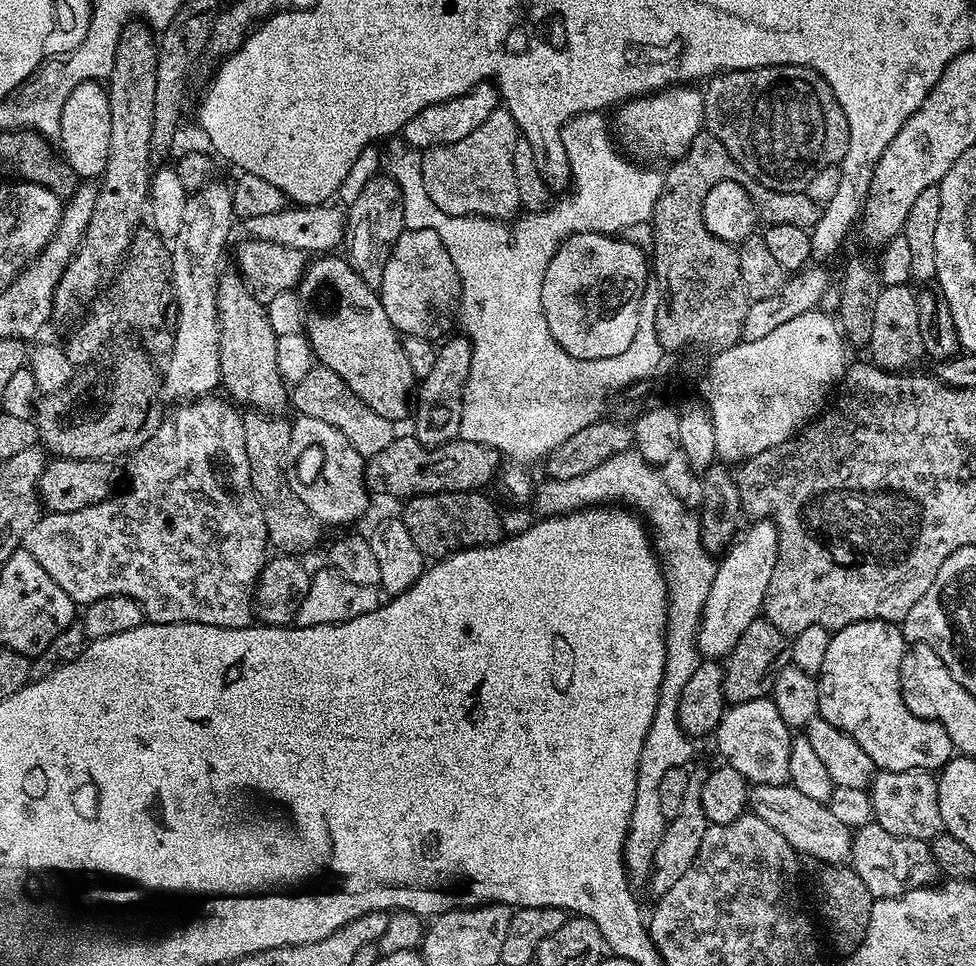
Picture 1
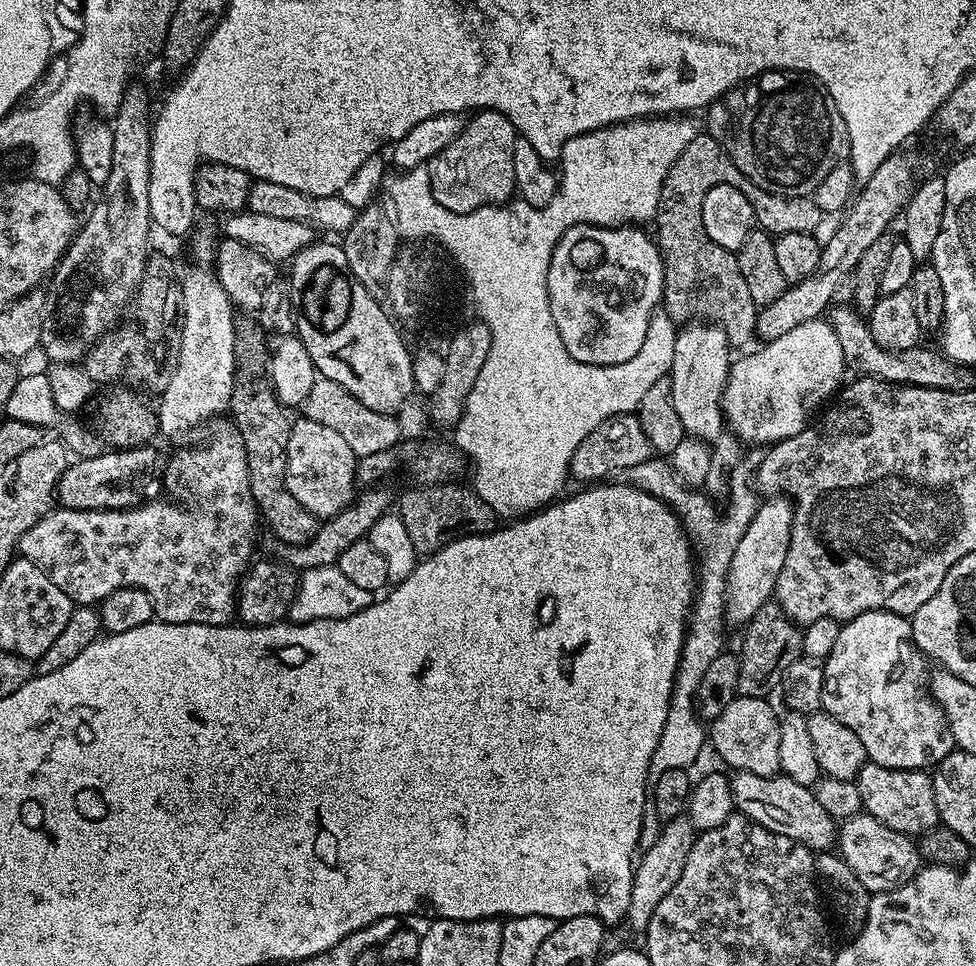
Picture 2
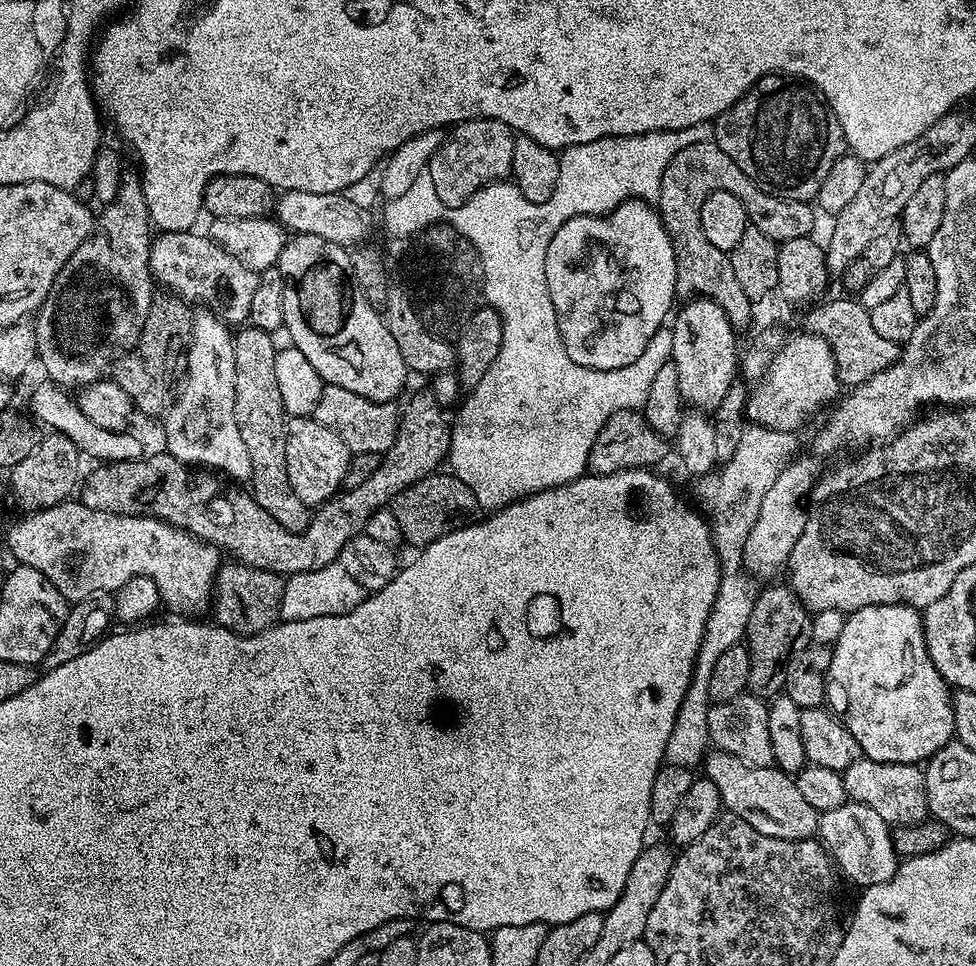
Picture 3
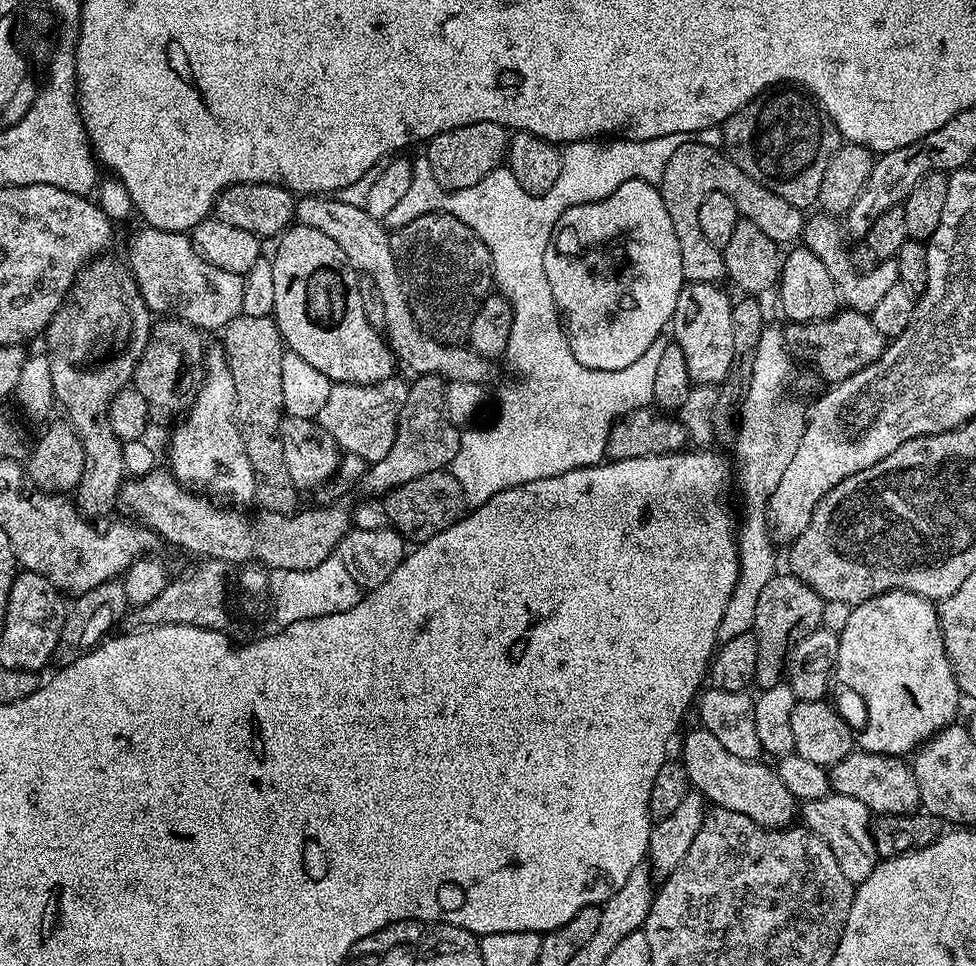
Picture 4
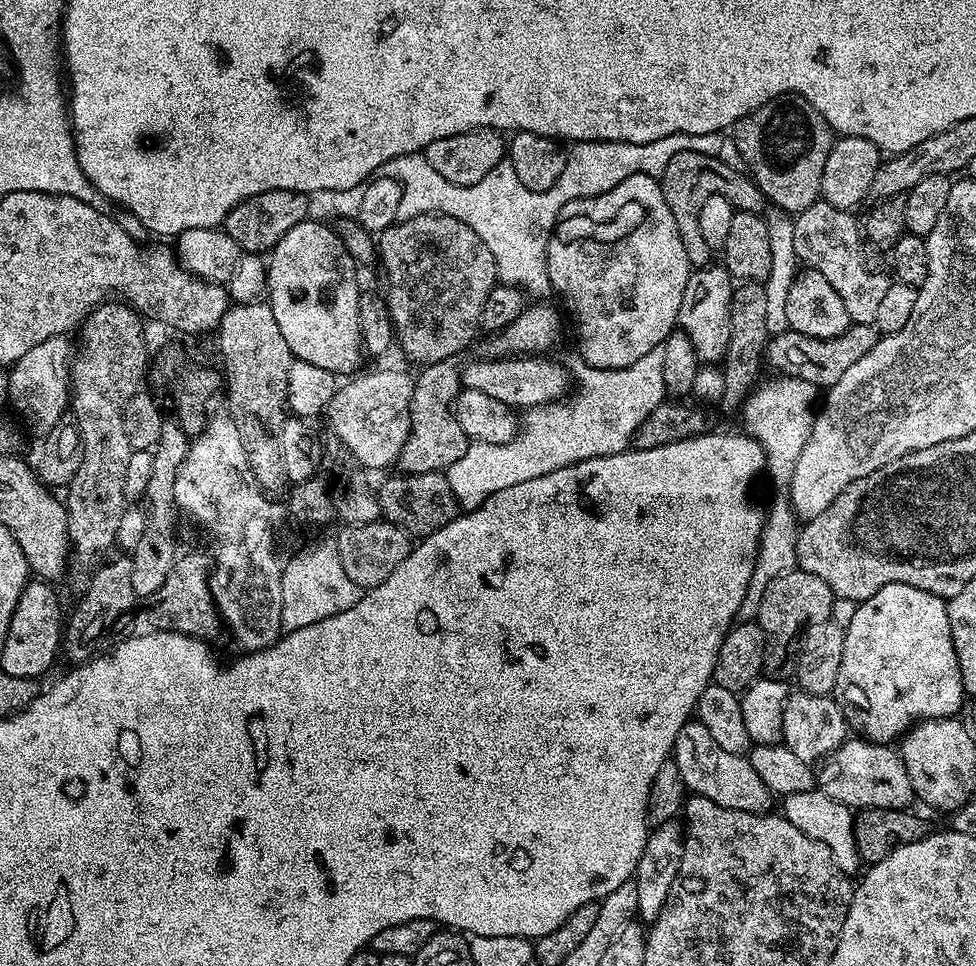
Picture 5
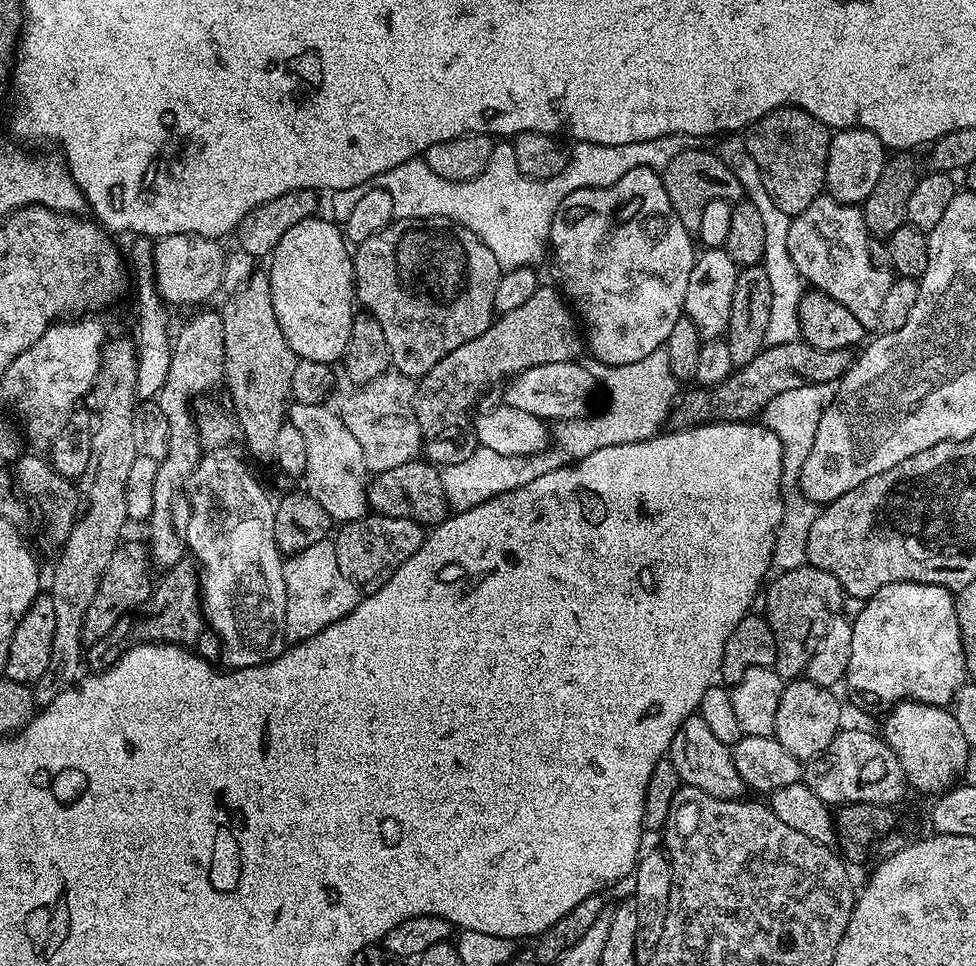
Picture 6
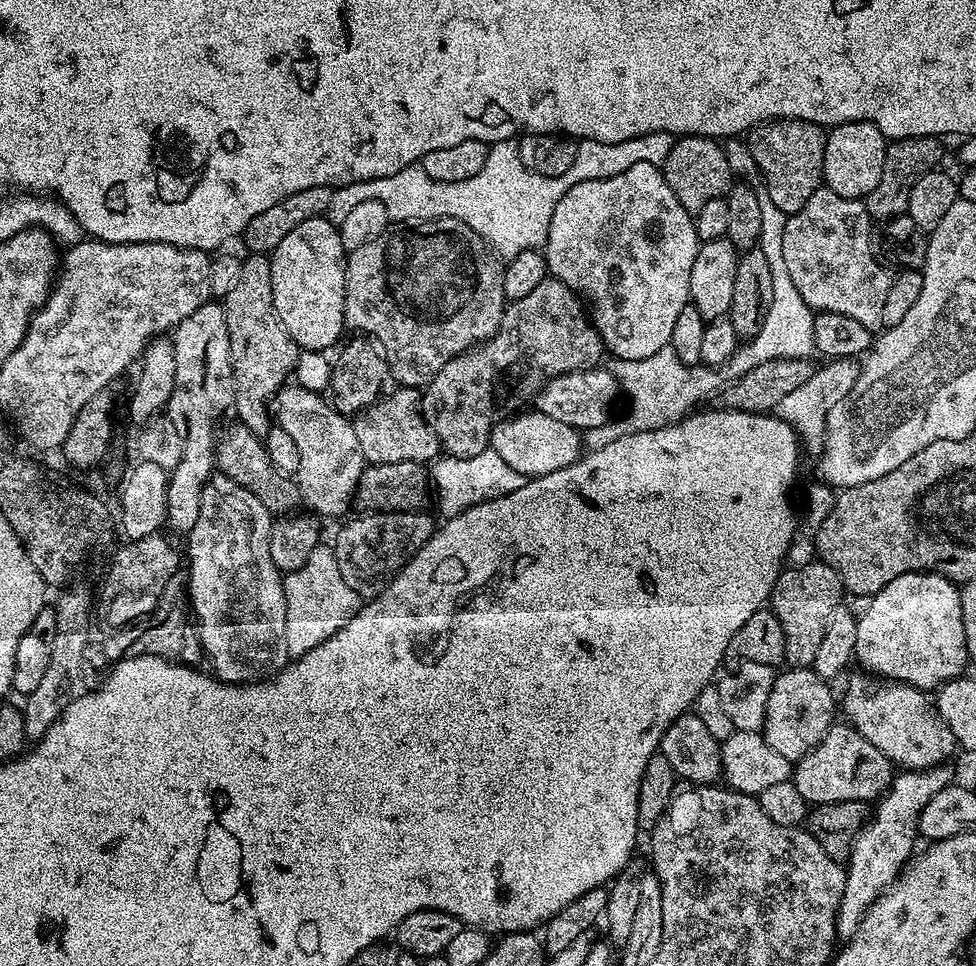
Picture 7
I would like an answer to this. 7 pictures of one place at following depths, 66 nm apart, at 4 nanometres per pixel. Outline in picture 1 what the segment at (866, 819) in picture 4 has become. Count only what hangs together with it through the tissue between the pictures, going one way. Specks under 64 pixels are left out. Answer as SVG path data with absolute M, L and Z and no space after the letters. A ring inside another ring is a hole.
M875 822L855 829L850 866L858 878L866 882L866 890L870 890L876 900L901 896L915 888L926 888L935 885L938 880L938 865L932 857L931 847L925 841L895 836L882 830L882 826Z

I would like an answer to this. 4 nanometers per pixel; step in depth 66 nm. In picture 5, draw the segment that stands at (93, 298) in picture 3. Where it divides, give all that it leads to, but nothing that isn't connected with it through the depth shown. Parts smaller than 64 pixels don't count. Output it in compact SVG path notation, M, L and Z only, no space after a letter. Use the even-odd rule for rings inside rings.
M105 302L97 304L87 316L84 317L82 323L79 325L78 333L80 332L81 348L77 347L74 352L74 359L70 364L70 412L74 417L74 423L80 429L80 445L82 446L82 462L78 474L74 474L74 478L66 486L66 493L68 492L68 500L66 499L66 507L68 509L68 538L70 541L70 564L74 569L88 568L101 563L104 551L111 546L116 540L116 535L120 532L120 527L124 524L124 506L126 506L126 499L124 497L124 489L127 483L127 467L130 466L130 458L133 448L130 446L130 438L126 438L126 426L124 425L124 408L130 402L130 398L134 398L136 392L141 391L142 385L140 384L146 380L146 373L150 368L150 356L148 360L148 344L144 341L144 324L139 312L135 308L129 306L124 302Z

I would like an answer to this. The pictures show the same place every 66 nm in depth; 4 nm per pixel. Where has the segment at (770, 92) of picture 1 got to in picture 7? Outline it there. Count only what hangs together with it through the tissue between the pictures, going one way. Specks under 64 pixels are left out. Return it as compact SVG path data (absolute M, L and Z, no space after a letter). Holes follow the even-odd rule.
M769 120L757 124L747 133L746 139L748 152L764 179L767 203L789 214L802 210L824 178L825 129L809 120Z

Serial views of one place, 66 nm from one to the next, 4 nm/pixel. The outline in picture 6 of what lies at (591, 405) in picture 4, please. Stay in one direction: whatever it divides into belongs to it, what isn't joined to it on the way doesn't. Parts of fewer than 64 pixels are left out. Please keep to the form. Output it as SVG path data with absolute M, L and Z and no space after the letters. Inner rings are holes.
M663 136L646 142L630 142L626 146L602 146L581 140L571 145L568 165L562 174L549 180L532 180L518 170L511 143L500 142L493 147L486 170L473 180L454 182L438 178L424 159L417 158L384 172L378 178L378 184L394 198L397 221L421 217L453 220L478 234L478 238L490 246L501 270L530 268L539 265L543 256L545 259L552 238L554 214L574 190L610 186L618 182L618 178L630 174L630 170L663 170L684 149L699 149L701 144L699 136ZM663 347L654 350L654 354L646 354L646 358L638 362L609 364L606 372L608 376L601 375L598 384L603 391L604 388L608 391L608 405L600 413L597 411L586 415L581 420L557 423L554 428L554 447L551 450L538 452L535 456L507 456L494 454L494 450L489 448L477 447L476 452L466 458L466 462L447 465L440 477L442 490L446 490L449 509L453 513L465 512L474 506L485 504L498 494L526 486L550 470L586 458L594 454L594 450L602 450L606 446L622 446L626 442L642 442L657 435L678 399L678 381L670 370L670 358L666 358L666 350Z

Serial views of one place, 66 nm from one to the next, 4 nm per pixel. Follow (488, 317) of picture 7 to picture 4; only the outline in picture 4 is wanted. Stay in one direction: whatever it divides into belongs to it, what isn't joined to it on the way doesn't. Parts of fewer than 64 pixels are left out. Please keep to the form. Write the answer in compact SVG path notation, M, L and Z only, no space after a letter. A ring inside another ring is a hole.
M442 211L427 212L414 218L414 222L406 222L406 226L391 233L391 238L407 283L420 291L420 301L414 304L417 323L441 342L463 341L480 301L494 288L490 250L482 238L466 222Z

